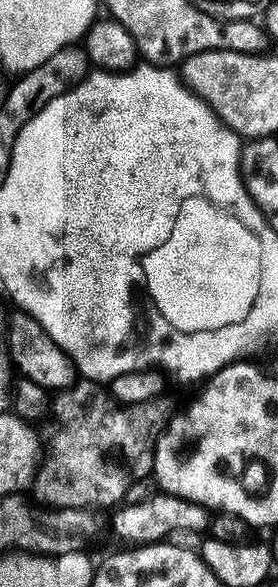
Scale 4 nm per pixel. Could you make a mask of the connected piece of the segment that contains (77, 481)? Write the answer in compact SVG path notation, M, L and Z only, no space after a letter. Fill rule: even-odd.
M77 380L68 387L67 390L61 390L55 395L54 410L60 413L60 431L52 438L52 455L47 455L43 461L42 467L37 471L34 479L34 491L45 501L43 502L47 507L59 508L62 506L70 506L72 508L101 508L100 506L112 506L124 502L126 496L126 488L134 481L134 473L132 469L139 464L140 461L147 459L149 455L156 449L156 442L160 439L160 433L168 427L168 419L170 417L170 409L160 398L146 400L145 402L132 404L132 403L119 403L112 397L111 393L101 383L91 380Z

